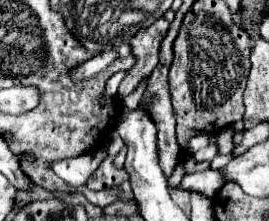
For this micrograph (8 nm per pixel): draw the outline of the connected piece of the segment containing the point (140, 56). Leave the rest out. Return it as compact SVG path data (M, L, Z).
M160 17L158 21L154 21L150 27L138 31L132 39L130 39L130 53L134 55L136 63L126 71L126 77L122 79L120 87L118 87L118 97L126 97L140 79L148 77L152 73L152 69L158 63L158 49L160 49L160 41L166 37L168 31L168 21L164 17Z

